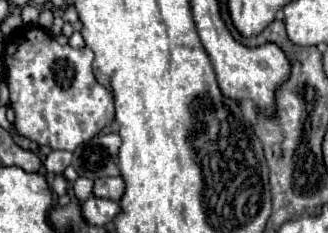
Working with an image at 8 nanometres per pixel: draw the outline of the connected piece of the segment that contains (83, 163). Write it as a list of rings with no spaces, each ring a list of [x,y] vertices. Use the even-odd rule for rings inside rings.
[[[116,132],[100,134],[74,150],[72,166],[76,168],[78,176],[90,180],[98,180],[102,176],[118,176],[118,148],[120,136]]]

